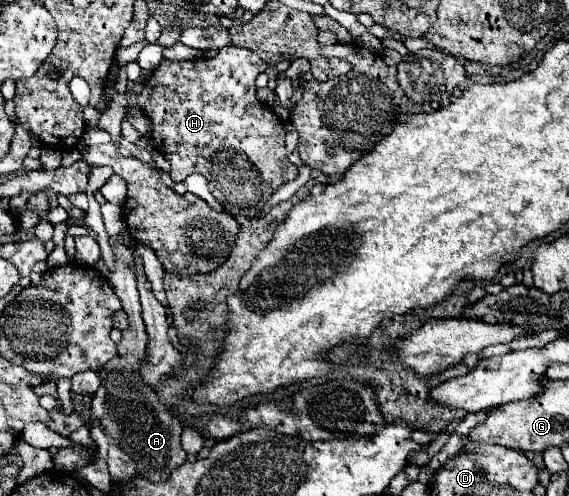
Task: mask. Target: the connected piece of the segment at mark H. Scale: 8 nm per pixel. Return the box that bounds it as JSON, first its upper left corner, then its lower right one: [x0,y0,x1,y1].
[136,47,298,217]

